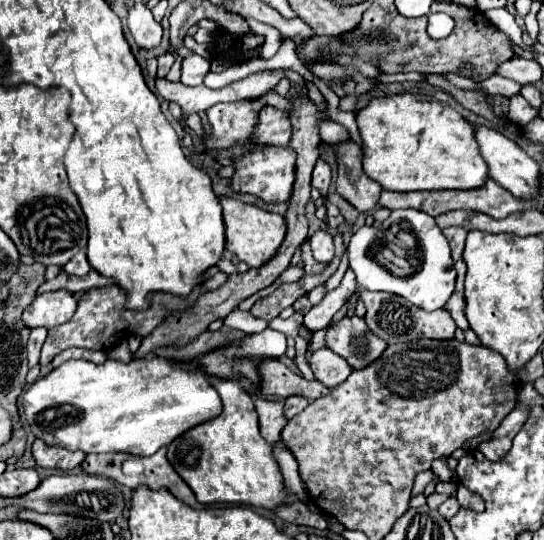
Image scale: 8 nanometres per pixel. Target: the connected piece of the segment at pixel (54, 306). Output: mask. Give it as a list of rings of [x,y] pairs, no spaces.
[[[57,290],[57,292],[45,292],[39,294],[31,306],[23,312],[23,324],[27,328],[55,328],[59,324],[65,324],[65,320],[71,320],[75,314],[77,300],[73,298],[71,292],[67,290]]]

